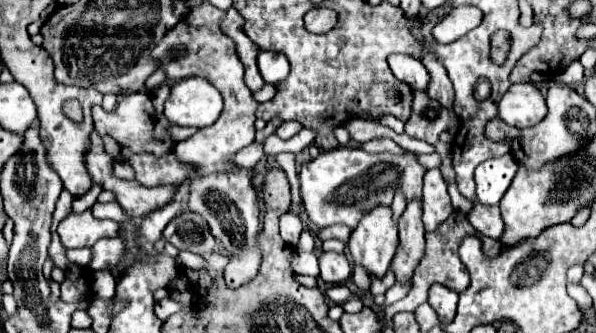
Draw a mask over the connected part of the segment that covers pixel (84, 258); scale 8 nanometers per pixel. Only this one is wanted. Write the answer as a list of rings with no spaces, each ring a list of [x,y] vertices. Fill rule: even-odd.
[[[67,249],[67,259],[77,265],[87,265],[91,259],[91,249]]]

